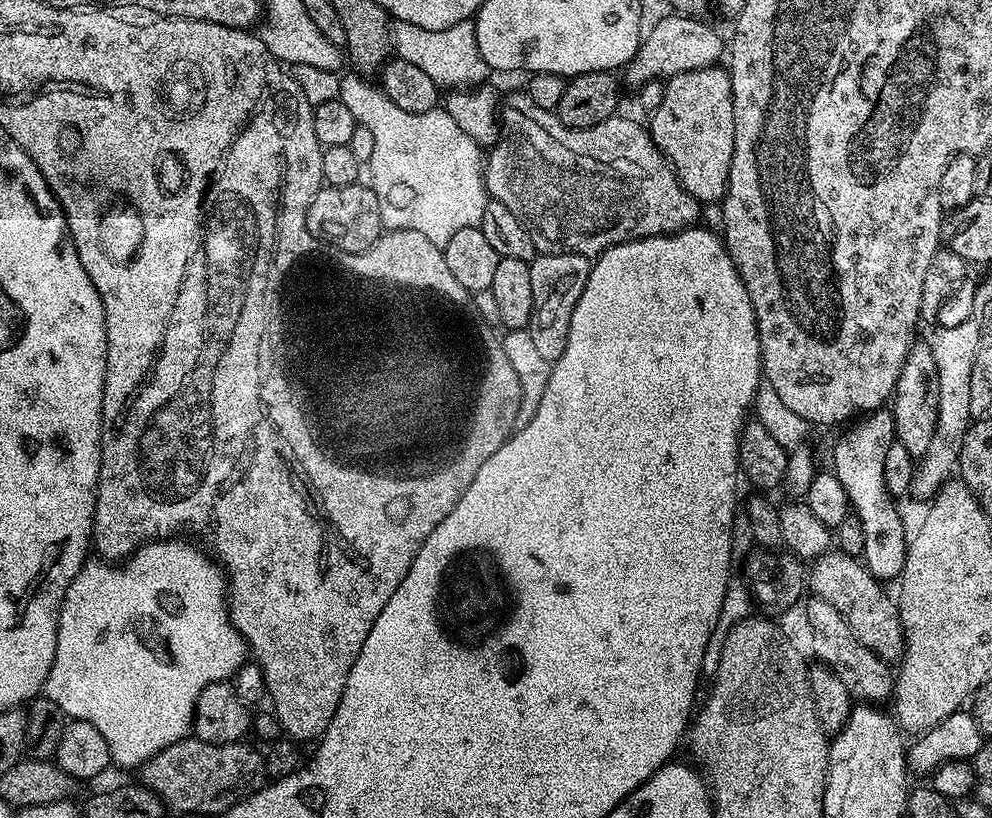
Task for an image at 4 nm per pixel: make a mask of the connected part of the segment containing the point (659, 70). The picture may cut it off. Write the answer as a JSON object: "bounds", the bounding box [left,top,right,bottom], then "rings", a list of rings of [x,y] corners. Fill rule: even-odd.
{"bounds":[626,14,726,90],"rings":[[[667,14],[652,29],[643,33],[636,57],[626,65],[628,80],[636,90],[653,82],[664,82],[680,72],[696,72],[700,68],[715,68],[726,52],[723,40],[703,19],[695,16]]]}

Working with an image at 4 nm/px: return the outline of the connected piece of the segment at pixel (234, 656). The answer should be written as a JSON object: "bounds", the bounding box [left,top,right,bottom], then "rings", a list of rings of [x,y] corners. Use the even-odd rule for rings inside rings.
{"bounds":[42,538,249,769],"rings":[[[161,538],[149,540],[140,545],[126,562],[113,566],[100,558],[89,558],[78,570],[74,582],[66,590],[66,598],[62,602],[62,610],[58,618],[58,642],[54,650],[54,662],[50,666],[50,674],[42,689],[43,695],[63,710],[65,717],[82,722],[90,722],[95,726],[102,738],[106,738],[106,746],[110,746],[112,764],[120,768],[139,769],[145,762],[157,756],[166,746],[174,746],[174,742],[185,739],[192,732],[192,715],[196,709],[196,699],[206,686],[223,684],[235,677],[236,671],[249,659],[248,643],[240,636],[240,632],[232,624],[228,616],[228,597],[226,595],[226,572],[223,567],[207,551],[195,548],[188,538]]]}

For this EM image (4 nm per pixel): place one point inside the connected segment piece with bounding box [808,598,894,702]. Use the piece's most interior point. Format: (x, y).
(866, 675)

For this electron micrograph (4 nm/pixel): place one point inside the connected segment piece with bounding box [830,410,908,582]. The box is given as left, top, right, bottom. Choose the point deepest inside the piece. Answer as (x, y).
(857, 459)

